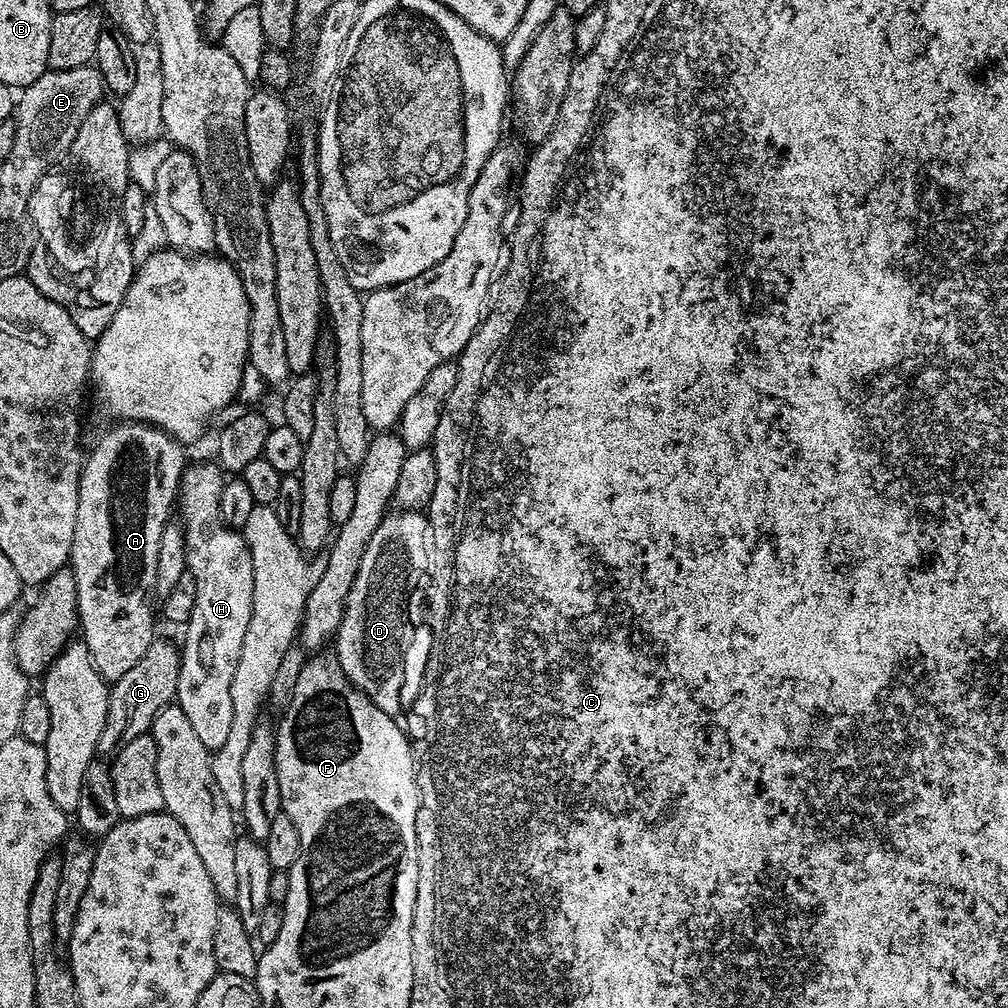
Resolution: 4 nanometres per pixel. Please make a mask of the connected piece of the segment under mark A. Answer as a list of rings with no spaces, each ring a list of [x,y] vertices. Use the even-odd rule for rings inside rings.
[[[116,422],[113,428],[108,428],[96,440],[92,453],[87,453],[82,464],[80,473],[80,489],[78,490],[78,518],[74,522],[74,542],[72,543],[72,554],[70,557],[70,571],[76,579],[76,615],[78,617],[78,628],[84,636],[82,643],[90,650],[90,658],[98,670],[98,674],[106,682],[113,682],[122,678],[126,670],[133,669],[142,659],[154,639],[152,633],[152,600],[156,590],[156,575],[158,574],[158,542],[162,538],[164,525],[169,523],[168,511],[172,503],[177,503],[180,490],[180,479],[186,467],[184,460],[185,445],[160,428],[154,428],[151,424],[139,422]]]

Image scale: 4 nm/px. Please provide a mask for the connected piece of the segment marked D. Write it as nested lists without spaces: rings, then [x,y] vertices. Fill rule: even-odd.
[[[396,510],[385,516],[374,530],[358,578],[350,586],[344,617],[334,637],[334,655],[346,678],[378,710],[396,716],[404,692],[404,599],[408,579],[430,568],[430,529],[428,517],[420,510]]]

